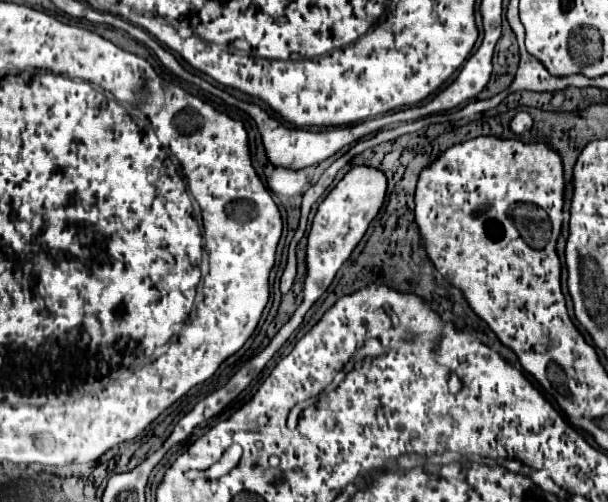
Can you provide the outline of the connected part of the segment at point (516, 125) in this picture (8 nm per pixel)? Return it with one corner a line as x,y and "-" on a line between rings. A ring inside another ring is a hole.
519,112
519,114
515,114
515,118
511,120
511,130
513,130
515,134
527,132
531,126
533,126
533,118
531,118
529,112

